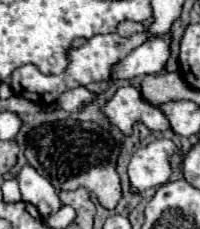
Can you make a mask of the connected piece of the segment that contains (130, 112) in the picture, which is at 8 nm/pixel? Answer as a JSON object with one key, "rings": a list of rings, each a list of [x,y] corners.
{"rings":[[[120,86],[114,96],[102,106],[102,114],[106,120],[116,126],[124,136],[132,134],[132,126],[142,122],[152,132],[164,132],[170,128],[164,112],[144,100],[144,96],[134,86]]]}

